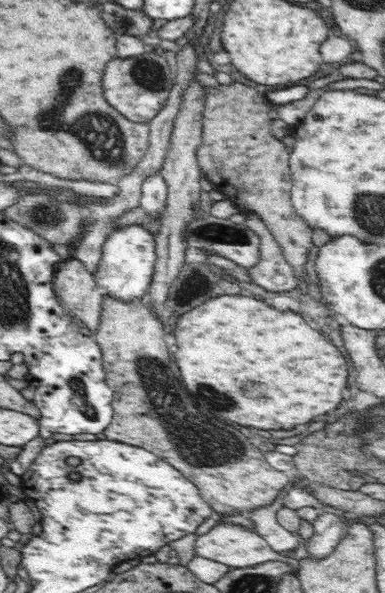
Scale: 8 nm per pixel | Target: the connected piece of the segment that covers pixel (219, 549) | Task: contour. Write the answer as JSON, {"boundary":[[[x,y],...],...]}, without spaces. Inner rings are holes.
{"boundary":[[[217,523],[207,533],[197,538],[194,550],[197,557],[205,557],[211,561],[223,563],[223,565],[227,565],[230,569],[247,569],[258,564],[273,561],[281,561],[281,563],[291,565],[295,574],[297,574],[299,569],[298,560],[285,557],[281,552],[273,550],[267,541],[265,541],[254,529],[251,530],[235,523]]]}

